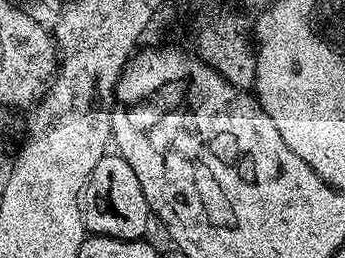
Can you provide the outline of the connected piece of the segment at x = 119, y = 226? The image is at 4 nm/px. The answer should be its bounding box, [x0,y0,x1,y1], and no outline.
[81,153,149,239]

